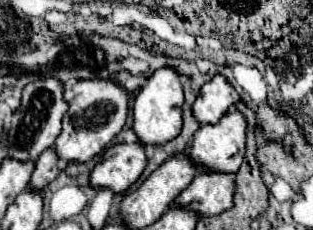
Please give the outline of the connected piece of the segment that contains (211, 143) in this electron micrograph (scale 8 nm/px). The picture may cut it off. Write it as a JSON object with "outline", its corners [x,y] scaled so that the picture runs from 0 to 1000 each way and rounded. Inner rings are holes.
{"outline":[[[748,478],[741,496],[722,496],[696,539],[684,548],[639,548],[633,574],[613,591],[601,687],[652,748],[722,748],[748,757],[760,748],[786,661],[786,513]]]}

